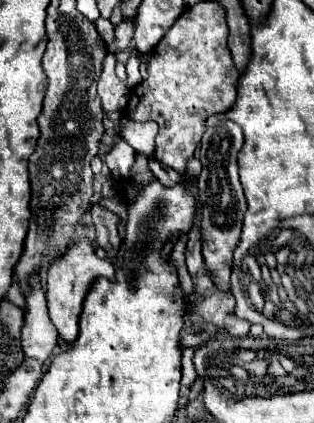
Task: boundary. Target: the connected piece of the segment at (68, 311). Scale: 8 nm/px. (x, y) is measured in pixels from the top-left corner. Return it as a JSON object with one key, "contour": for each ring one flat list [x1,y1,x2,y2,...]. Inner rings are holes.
{"contour":[[77,241,67,249,67,253,49,267,47,271,47,307,49,307,49,317,59,333,59,337,67,343,73,345,77,335,79,335,79,315,83,311,83,301,93,287,95,279,105,277,109,281,115,281,115,269,107,259,99,259,95,255,93,243,91,241]]}

